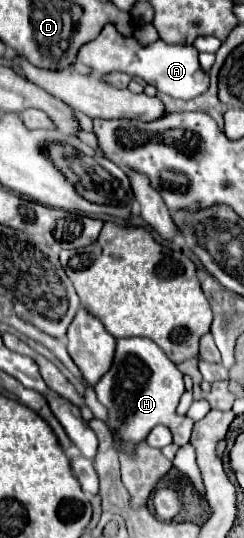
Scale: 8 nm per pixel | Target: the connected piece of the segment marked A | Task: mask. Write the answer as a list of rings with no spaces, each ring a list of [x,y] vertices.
[[[105,24],[101,34],[79,50],[77,60],[99,74],[125,72],[129,76],[139,76],[147,84],[155,86],[159,92],[165,92],[165,94],[169,94],[173,98],[181,98],[181,100],[191,100],[209,88],[209,76],[201,70],[199,60],[197,60],[197,50],[193,46],[163,44],[163,40],[155,40],[149,46],[141,46],[135,40],[135,36],[119,34],[113,24]]]

